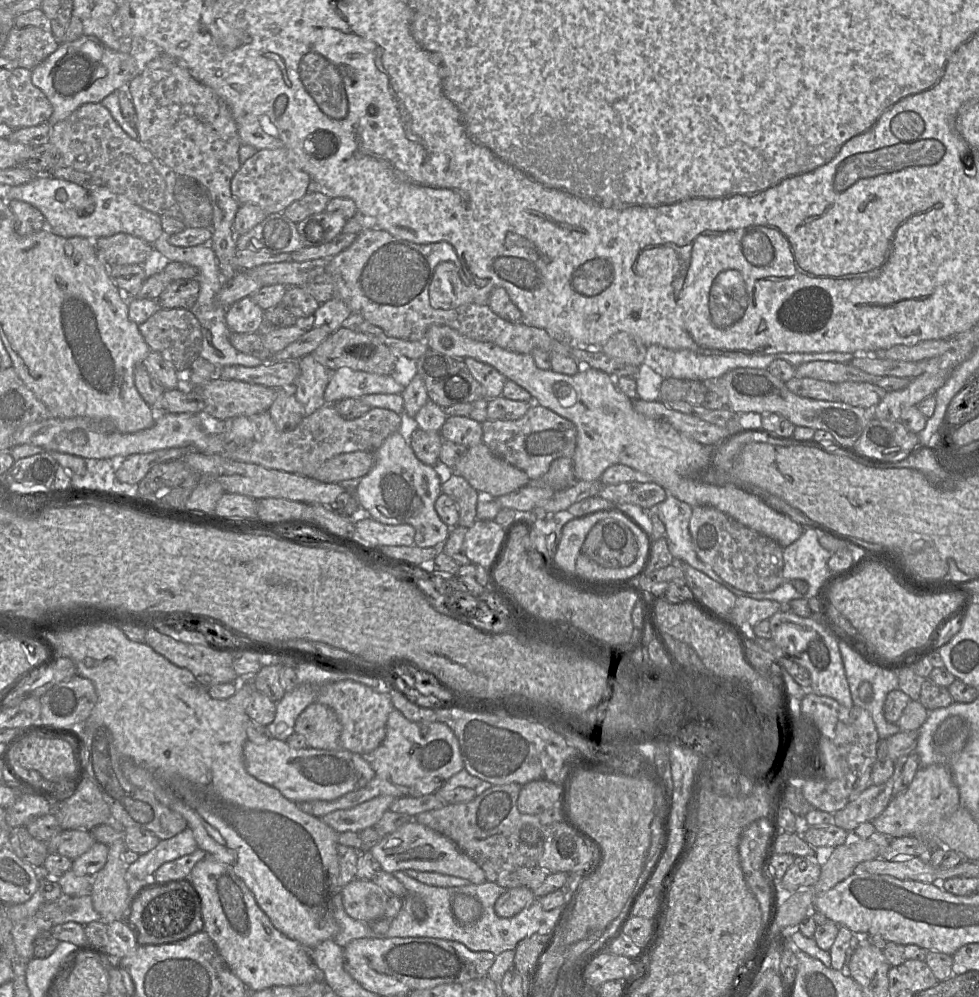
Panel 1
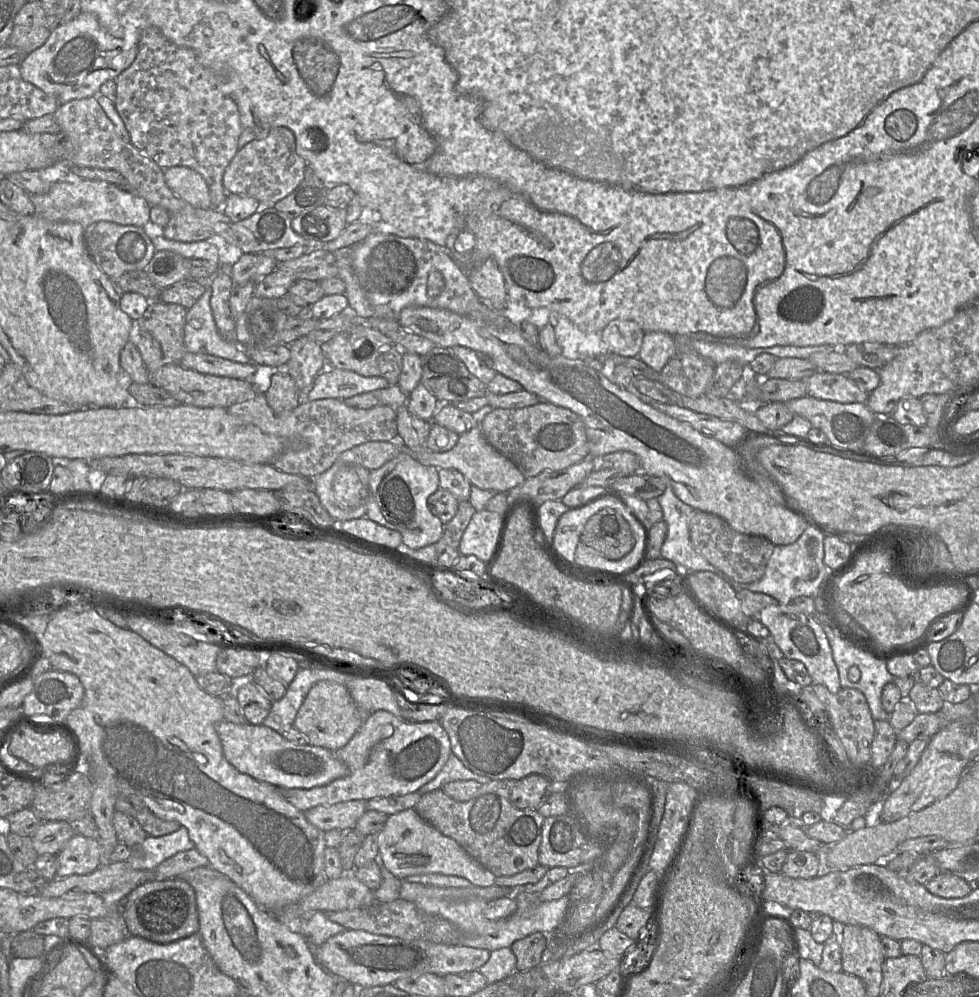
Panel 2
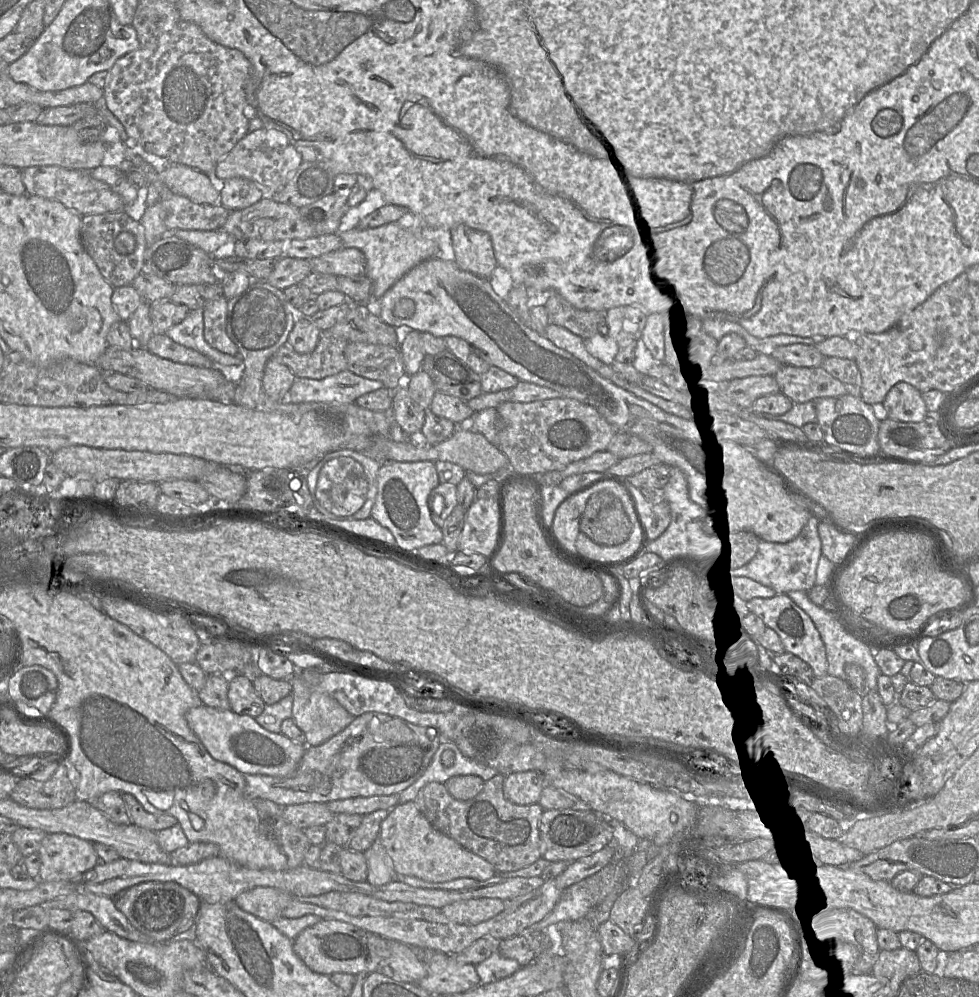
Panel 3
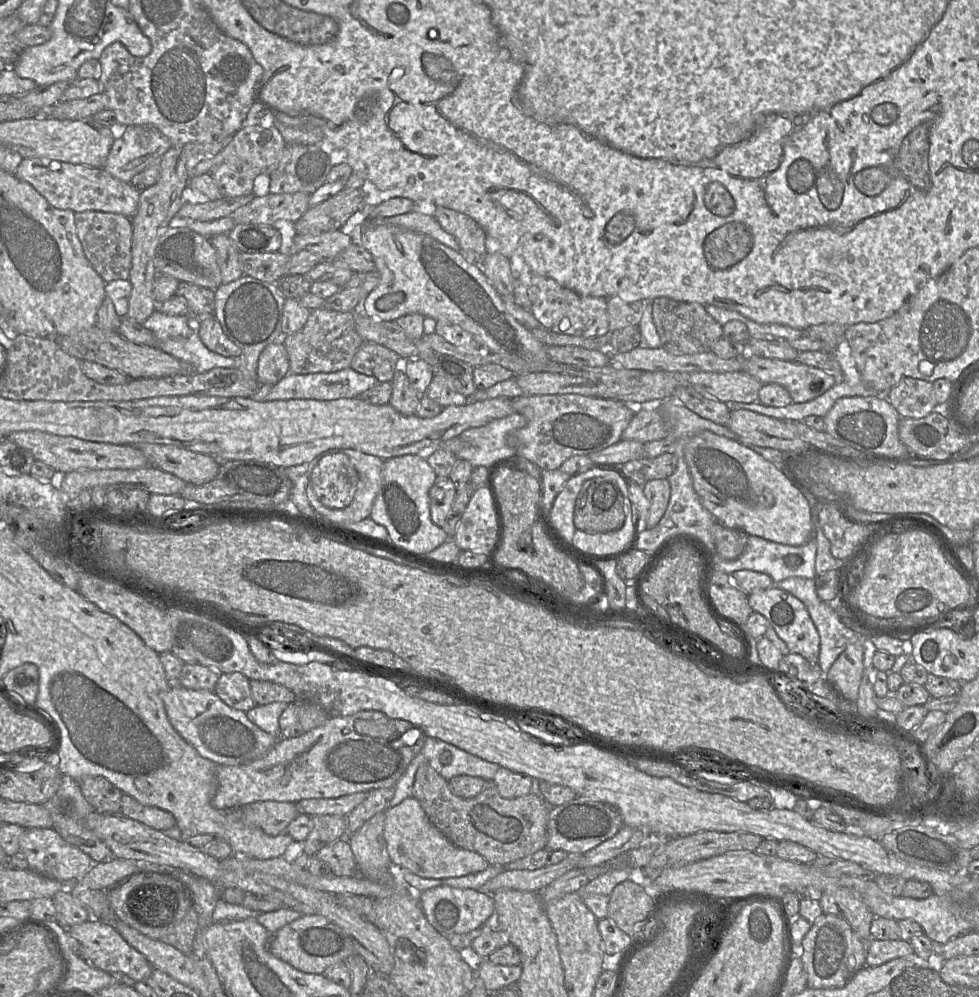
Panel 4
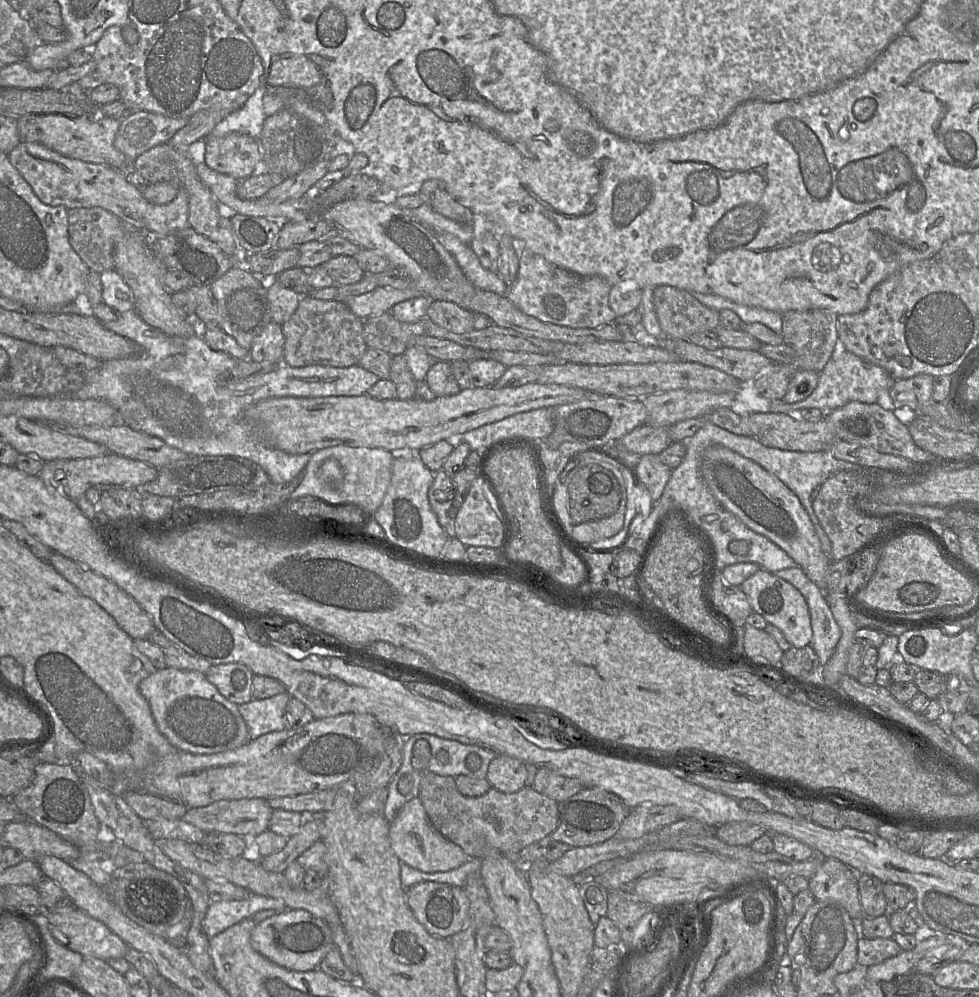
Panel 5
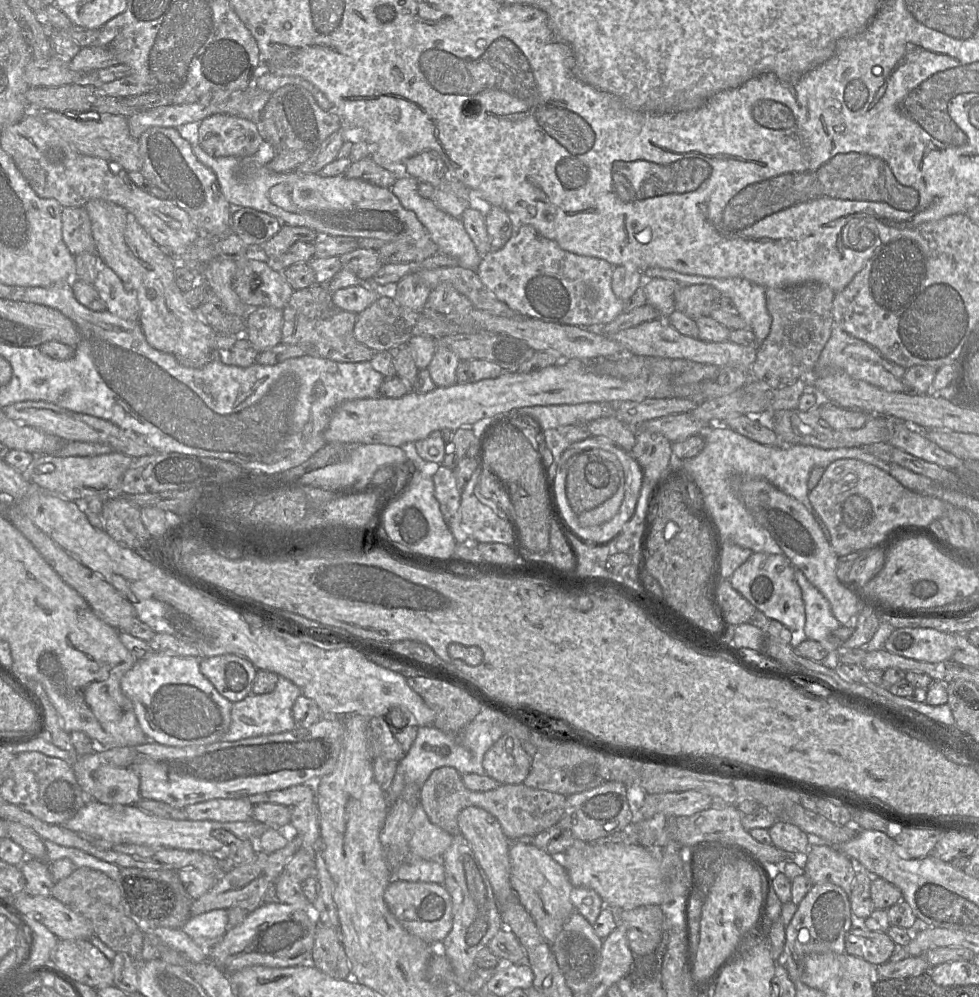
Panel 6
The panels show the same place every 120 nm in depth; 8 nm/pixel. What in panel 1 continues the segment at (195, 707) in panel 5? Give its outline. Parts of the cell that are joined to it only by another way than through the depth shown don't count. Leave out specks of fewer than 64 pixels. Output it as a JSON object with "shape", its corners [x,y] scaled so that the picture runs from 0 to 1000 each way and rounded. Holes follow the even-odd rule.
{"shape":[[[276,740],[269,746],[252,742],[248,758],[250,770],[255,777],[282,790],[290,799],[301,805],[342,802],[372,789],[383,777],[379,767],[365,755],[351,751],[299,751],[291,743],[281,740]]]}

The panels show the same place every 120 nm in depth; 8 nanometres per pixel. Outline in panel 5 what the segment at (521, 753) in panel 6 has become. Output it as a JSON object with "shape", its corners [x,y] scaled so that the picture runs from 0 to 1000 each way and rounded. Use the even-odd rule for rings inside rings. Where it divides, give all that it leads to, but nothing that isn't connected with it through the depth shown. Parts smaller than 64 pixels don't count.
{"shape":[[[509,757],[498,768],[496,781],[507,792],[522,796],[537,788],[537,767],[518,757]]]}

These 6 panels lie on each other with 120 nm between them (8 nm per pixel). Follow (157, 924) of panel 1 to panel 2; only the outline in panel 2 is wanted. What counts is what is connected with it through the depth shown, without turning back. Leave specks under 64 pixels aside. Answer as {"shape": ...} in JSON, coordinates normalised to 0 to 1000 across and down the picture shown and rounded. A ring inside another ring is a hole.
{"shape":[[[183,881],[151,884],[139,890],[124,906],[126,931],[131,939],[138,939],[159,947],[173,947],[203,937],[200,897],[197,890]]]}

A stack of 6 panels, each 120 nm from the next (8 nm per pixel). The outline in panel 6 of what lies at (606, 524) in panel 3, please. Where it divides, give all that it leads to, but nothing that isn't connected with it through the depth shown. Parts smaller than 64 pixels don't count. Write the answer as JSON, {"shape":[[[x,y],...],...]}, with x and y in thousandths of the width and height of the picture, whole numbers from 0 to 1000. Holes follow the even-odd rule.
{"shape":[[[617,450],[597,452],[585,457],[578,477],[578,497],[588,517],[603,513],[622,502],[631,491],[633,470],[631,458]]]}

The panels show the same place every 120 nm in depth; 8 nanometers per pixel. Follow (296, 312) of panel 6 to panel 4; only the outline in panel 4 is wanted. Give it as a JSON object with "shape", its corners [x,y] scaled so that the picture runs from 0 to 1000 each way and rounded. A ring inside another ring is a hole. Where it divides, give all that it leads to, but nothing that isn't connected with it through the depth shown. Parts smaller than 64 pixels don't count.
{"shape":[[[325,309],[317,312],[314,323],[304,333],[290,340],[296,374],[338,374],[358,368],[372,342],[365,334],[361,313],[343,313]]]}

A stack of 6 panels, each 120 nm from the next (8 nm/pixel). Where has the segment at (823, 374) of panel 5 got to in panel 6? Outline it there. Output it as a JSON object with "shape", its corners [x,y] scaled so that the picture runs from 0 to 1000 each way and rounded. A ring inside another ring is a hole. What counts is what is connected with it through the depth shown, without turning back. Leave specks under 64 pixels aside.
{"shape":[[[851,324],[849,337],[834,365],[832,373],[840,375],[845,371],[860,371],[871,379],[883,381],[907,392],[927,393],[922,383],[925,369],[907,361],[891,347],[878,341]]]}

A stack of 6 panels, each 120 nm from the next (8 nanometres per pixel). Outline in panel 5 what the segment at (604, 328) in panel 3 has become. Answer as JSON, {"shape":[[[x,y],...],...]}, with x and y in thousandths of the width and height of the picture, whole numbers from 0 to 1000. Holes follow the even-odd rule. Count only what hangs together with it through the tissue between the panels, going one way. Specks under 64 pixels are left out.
{"shape":[[[535,248],[528,278],[518,287],[516,298],[533,313],[554,323],[582,329],[610,329],[626,324],[630,318],[622,306],[623,290],[622,283],[612,277],[587,275]]]}

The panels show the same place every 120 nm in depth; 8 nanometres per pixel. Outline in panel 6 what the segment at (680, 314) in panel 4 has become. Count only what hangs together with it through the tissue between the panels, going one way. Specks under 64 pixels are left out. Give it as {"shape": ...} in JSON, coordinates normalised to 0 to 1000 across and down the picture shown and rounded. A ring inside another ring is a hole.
{"shape":[[[727,286],[697,287],[688,294],[689,311],[706,320],[724,317],[736,308],[737,294]]]}

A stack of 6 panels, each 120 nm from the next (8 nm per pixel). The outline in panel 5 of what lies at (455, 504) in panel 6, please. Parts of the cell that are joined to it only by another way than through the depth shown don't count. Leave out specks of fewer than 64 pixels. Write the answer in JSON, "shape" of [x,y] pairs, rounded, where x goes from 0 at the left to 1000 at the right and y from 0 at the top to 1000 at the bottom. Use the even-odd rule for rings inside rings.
{"shape":[[[453,470],[442,474],[443,483],[437,492],[438,505],[458,539],[466,539],[465,521],[460,519],[464,499],[462,480]]]}

